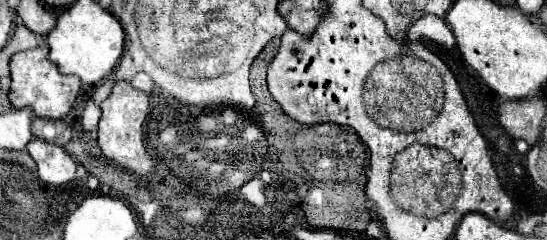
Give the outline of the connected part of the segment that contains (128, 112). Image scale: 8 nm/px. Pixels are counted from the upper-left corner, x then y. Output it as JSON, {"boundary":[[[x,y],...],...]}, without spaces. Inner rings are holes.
{"boundary":[[[118,81],[118,83],[114,83],[110,97],[100,103],[102,117],[98,123],[98,143],[100,143],[102,153],[108,159],[116,161],[120,167],[124,167],[132,173],[144,175],[144,177],[154,173],[154,163],[144,149],[144,133],[142,133],[142,125],[148,115],[148,107],[150,107],[150,101],[148,101],[146,93],[134,89],[128,81]]]}

